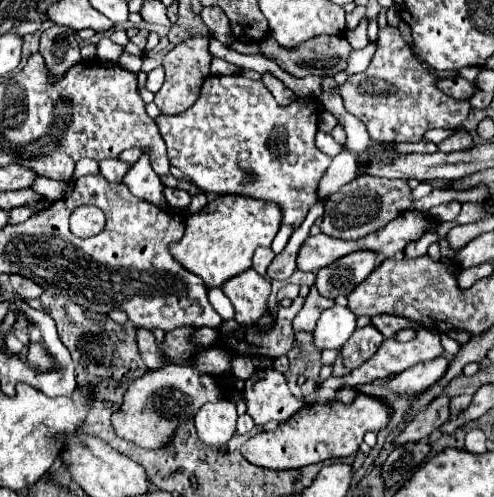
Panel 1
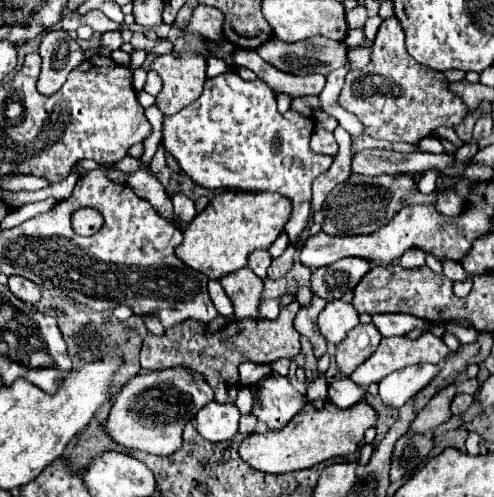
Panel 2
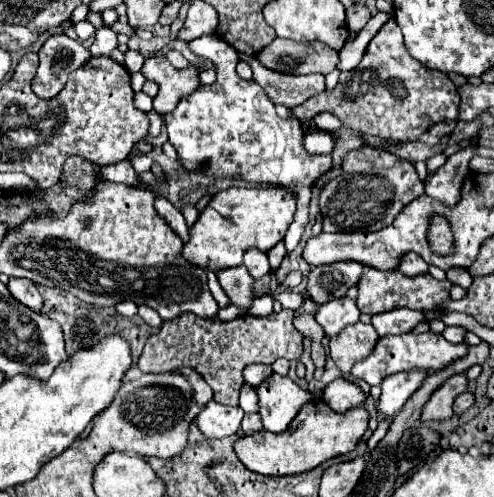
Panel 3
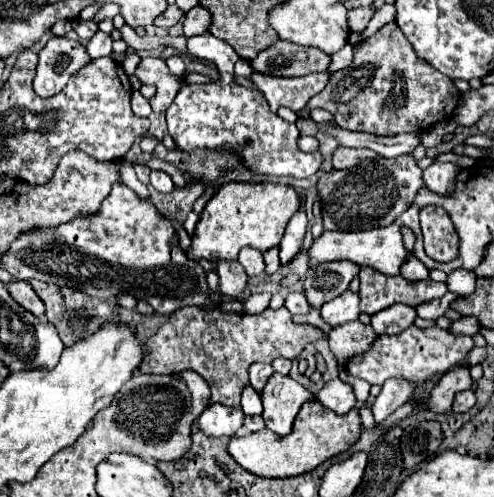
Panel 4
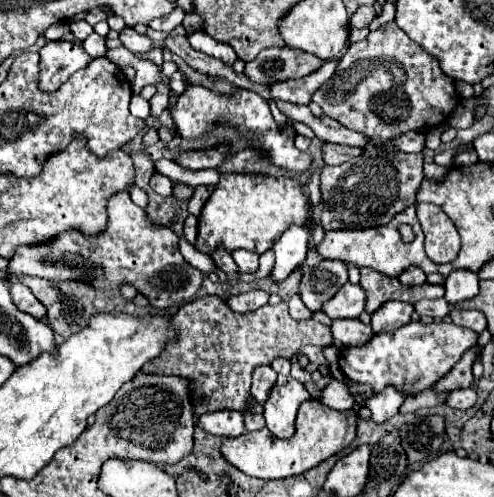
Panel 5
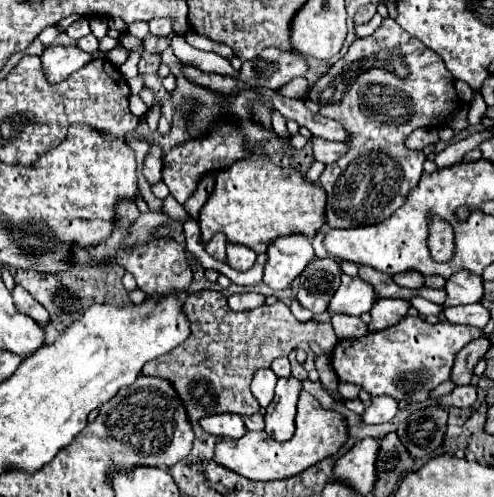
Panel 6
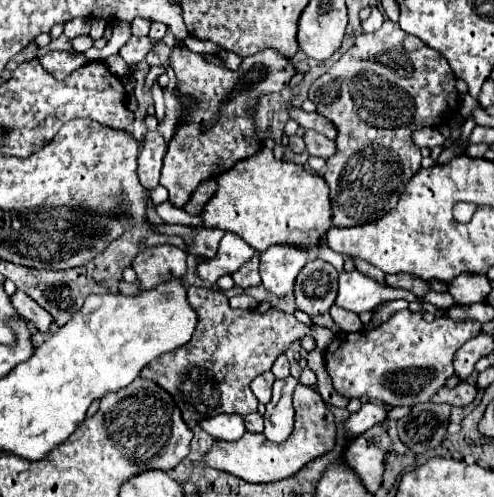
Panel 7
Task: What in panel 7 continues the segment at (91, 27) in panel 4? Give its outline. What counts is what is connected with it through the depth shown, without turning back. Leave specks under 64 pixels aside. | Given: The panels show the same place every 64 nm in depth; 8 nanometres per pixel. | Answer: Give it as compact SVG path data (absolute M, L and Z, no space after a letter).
M76 18L76 20L70 20L70 22L64 26L64 34L66 34L70 40L76 38L76 36L88 34L88 32L90 32L90 22L88 22L88 20Z

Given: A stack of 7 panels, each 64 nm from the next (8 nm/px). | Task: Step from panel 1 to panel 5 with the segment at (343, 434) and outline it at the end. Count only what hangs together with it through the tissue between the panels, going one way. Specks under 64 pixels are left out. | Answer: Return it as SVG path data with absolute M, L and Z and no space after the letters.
M306 400L298 410L296 432L292 438L274 438L268 428L258 432L246 432L238 438L226 438L222 442L222 454L226 460L230 460L230 464L234 464L238 470L252 478L272 480L296 476L348 448L356 438L356 420L356 410L350 410L344 416L344 412L336 412L318 400Z

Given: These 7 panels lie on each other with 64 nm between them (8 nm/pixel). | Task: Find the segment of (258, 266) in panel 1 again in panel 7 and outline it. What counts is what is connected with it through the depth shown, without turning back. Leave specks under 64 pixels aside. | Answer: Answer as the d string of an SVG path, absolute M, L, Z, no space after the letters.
M226 232L226 236L220 242L220 256L200 264L198 274L206 282L216 282L220 276L232 274L238 268L242 268L242 264L246 264L254 254L256 252L248 244L244 244L244 240Z

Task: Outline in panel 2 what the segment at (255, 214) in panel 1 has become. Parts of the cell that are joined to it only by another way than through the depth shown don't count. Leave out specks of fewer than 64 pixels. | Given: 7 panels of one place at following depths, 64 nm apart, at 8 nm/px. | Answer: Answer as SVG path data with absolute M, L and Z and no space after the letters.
M266 192L216 194L212 202L186 226L184 240L176 248L176 256L196 272L206 274L210 280L220 280L222 276L248 266L248 256L256 248L270 248L276 236L284 230L288 216L290 204L284 200L284 196Z

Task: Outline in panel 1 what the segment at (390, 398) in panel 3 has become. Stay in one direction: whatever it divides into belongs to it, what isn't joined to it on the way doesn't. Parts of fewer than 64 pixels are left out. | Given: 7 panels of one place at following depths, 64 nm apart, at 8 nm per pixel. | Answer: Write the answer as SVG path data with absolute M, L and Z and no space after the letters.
M438 356L436 360L416 364L408 370L400 372L394 380L386 382L386 388L396 390L396 392L406 392L406 394L414 394L414 392L420 392L424 388L430 388L446 374L450 362L452 360L448 360L446 356Z

